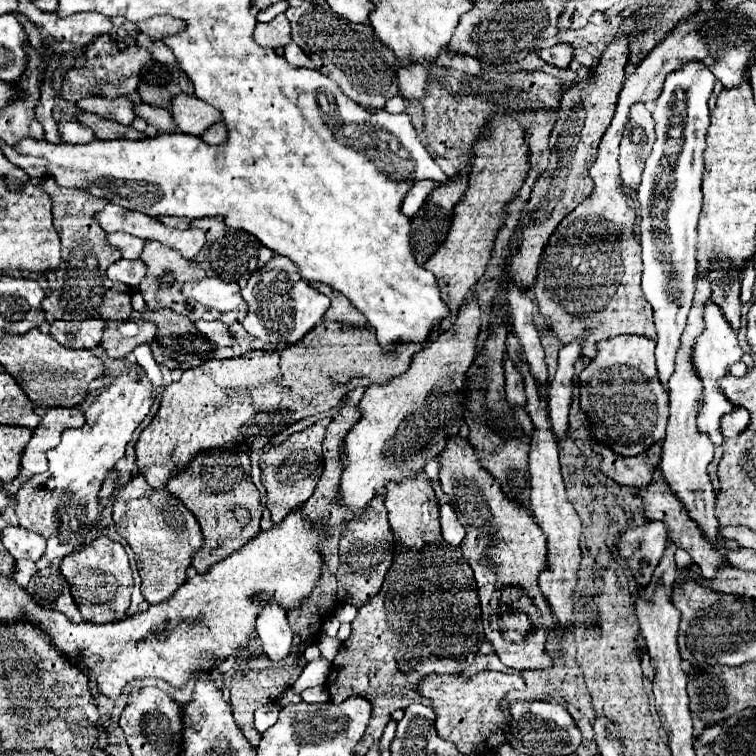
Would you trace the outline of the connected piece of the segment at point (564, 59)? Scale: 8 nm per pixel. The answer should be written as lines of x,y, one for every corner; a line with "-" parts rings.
565,42
537,50
539,58
543,58
545,62
549,62
557,68
567,68
569,62
573,60
573,52
575,52
575,48
571,44
565,44

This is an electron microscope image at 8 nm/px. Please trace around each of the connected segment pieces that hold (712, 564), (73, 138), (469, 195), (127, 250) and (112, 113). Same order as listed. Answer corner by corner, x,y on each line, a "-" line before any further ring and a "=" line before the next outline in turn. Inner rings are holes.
659,470
655,472
653,482
645,490
641,490
639,496
645,502
647,518
649,520
661,520
661,522
665,522
665,526
669,530
669,538
673,538
673,542
679,548
683,548
683,550
689,552
689,556
693,558
693,562
699,566
701,576
707,576
711,580
711,576
715,576
715,572
719,572
725,566
727,552
737,552
739,550
739,544
735,540
719,538
715,544
711,544
711,540
707,540
707,536
703,536
699,532
699,526
687,516
687,508
683,508
683,504
679,504
679,500
675,500
675,494
667,488
667,480
663,480
663,476
659,474
=
81,122
61,124
59,126
59,132
63,136
63,142
69,142
69,144
85,144
85,142
95,140
95,134
91,132
91,128
83,126
=
495,116
491,128
493,130
483,134
483,138
479,138
477,144
473,146
475,160
469,176
469,188
459,206
455,206
453,210
453,224
449,228
449,234
445,242
439,246
439,250
425,264
425,268
437,276
443,300
453,312
459,310
465,296
483,276
487,260
491,256
495,234
503,224
501,220
503,208
507,202
515,198
529,170
527,146
523,140
525,136
517,120
509,116
=
117,232
117,234
109,234
109,242
113,246
117,246
117,250
121,252
123,258
139,258
143,252
143,244
145,240
129,236
125,232
=
87,96
83,100
77,102
77,106
83,112
91,112
91,114
99,114
107,120
115,120
119,124
129,126
135,120
135,110
133,110
133,102
129,98
105,98
105,96

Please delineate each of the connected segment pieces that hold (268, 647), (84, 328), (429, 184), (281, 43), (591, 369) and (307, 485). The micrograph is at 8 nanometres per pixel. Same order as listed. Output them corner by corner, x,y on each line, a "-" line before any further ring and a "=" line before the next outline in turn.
261,594
255,600
269,600
267,606
263,606
261,614
257,616
257,636
261,640
263,652
273,660
281,662
289,656
293,646
293,632
287,624
287,614
271,600
271,596
=
55,320
55,322
51,322
49,332
59,344
63,344
67,348
93,350
99,346
103,328
105,328
103,320
81,320
81,322
=
419,180
409,192
407,192
407,196
405,196
405,200
403,200
403,206
401,206
401,210
403,210
403,214
405,216
415,216
417,214
417,210
423,206
423,202
427,200
427,196
435,190
435,188
439,188
441,186
441,182
435,182
435,180
=
279,14
269,24
257,24
255,40
267,48
285,48
291,42
291,24
285,20
285,14
=
615,336
611,340
603,340
603,344
599,344
597,348
597,356
579,374
581,408
591,416
591,432
601,444
609,446
617,454
635,456
649,448
653,442
665,438
665,424
669,418
669,396
657,378
657,366
653,356
655,342
643,336
=
315,424
311,428
305,428
303,432
289,436
285,442
269,448
267,452
263,452
259,466
261,466
263,486
267,488
267,508
271,512
273,522
281,522
293,508
305,504
311,498
317,486
317,480
323,472
323,464
321,464
323,438
325,438
325,428

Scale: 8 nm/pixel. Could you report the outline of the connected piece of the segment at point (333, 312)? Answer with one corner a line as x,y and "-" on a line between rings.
313,284
319,292
323,292
325,296
329,296
331,300
331,306
329,310
325,312
325,320
329,322
341,322
341,324
349,324
349,326
357,326
357,328
367,328
367,320
361,312
357,312
351,302
341,294
341,292
335,292
333,288
325,286
325,284

